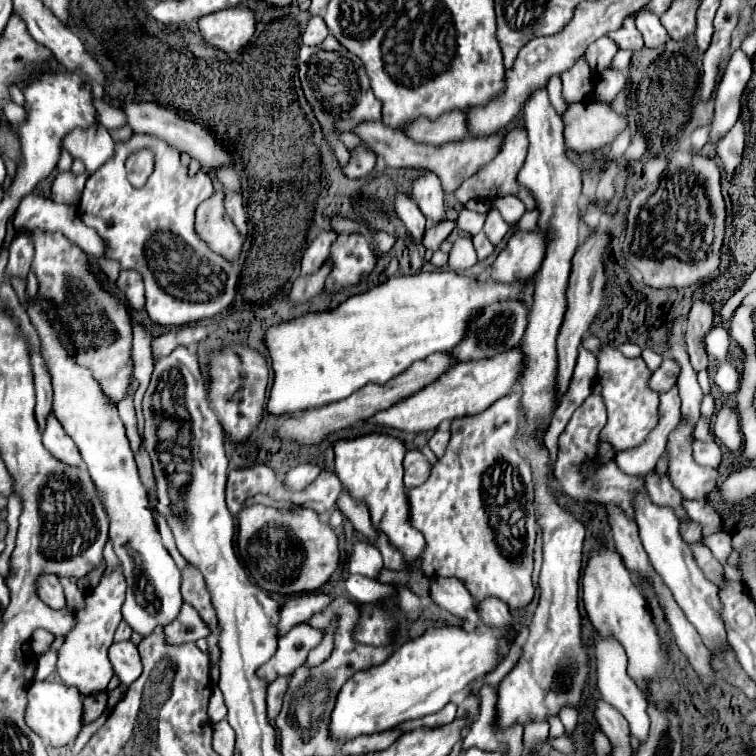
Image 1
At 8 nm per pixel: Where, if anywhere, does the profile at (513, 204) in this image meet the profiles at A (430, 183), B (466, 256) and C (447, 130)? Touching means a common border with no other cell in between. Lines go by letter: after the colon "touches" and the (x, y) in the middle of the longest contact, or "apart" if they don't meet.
A: apart
B: apart
C: apart

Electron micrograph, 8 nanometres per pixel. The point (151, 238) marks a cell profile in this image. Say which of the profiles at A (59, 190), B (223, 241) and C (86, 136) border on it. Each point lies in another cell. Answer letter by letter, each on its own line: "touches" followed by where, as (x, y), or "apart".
A: touches (82, 190)
B: touches (202, 239)
C: touches (106, 161)

